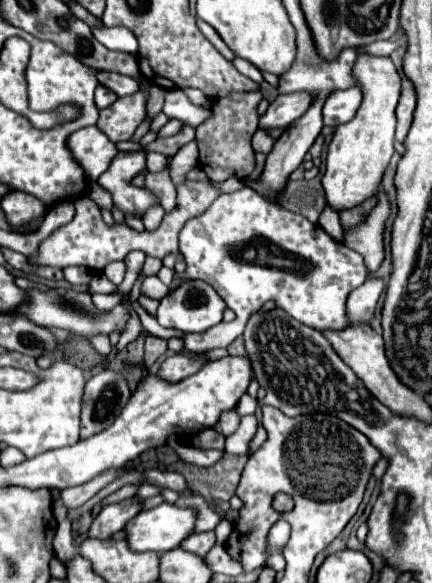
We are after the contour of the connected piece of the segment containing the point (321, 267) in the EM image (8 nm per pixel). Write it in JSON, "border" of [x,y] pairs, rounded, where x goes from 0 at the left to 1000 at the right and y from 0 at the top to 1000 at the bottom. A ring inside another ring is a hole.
{"border":[[[563,319],[539,333],[512,333],[465,370],[451,370],[428,381],[414,398],[414,429],[428,439],[433,460],[424,468],[405,468],[403,477],[421,480],[470,480],[498,494],[498,501],[521,515],[521,521],[549,539],[544,552],[507,552],[470,573],[428,573],[424,593],[438,604],[475,604],[493,597],[525,597],[549,576],[563,573],[576,539],[595,535],[618,515],[637,515],[646,528],[674,539],[706,559],[720,559],[738,569],[752,566],[794,566],[803,552],[803,504],[836,491],[850,480],[850,460],[836,436],[803,425],[799,419],[775,415],[738,384],[720,384],[711,374],[660,360],[632,346],[618,346],[590,326]],[[586,425],[590,439],[567,443],[563,429]]]}

